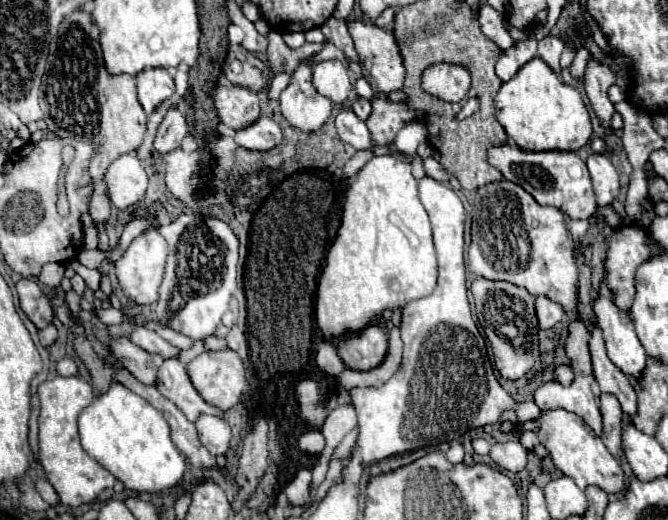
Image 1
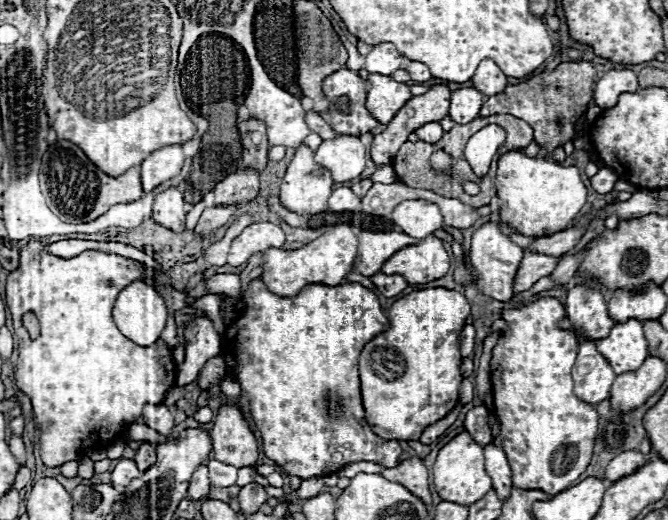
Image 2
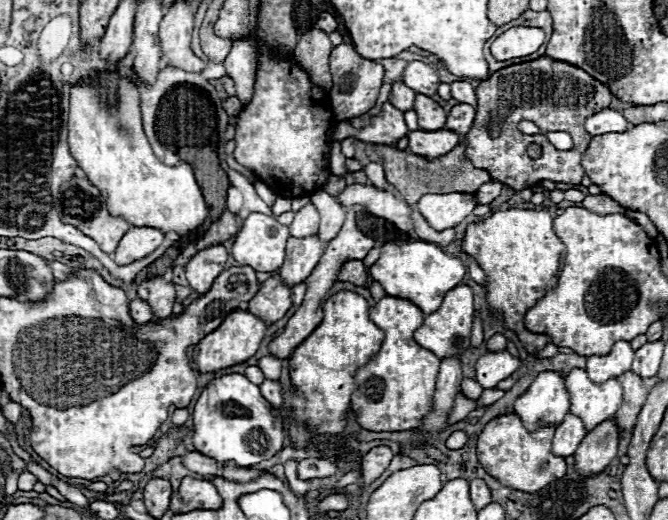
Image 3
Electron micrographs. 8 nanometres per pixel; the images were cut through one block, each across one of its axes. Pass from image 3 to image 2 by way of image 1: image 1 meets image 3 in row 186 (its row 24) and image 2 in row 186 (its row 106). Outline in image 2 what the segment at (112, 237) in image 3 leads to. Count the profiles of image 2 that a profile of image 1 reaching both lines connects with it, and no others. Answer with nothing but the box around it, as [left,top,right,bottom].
[40,140,142,224]

